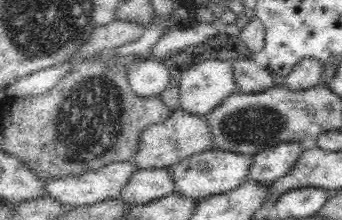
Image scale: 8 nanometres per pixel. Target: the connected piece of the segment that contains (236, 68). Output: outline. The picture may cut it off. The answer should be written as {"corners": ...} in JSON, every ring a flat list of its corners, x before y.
{"corners":[[252,59,231,61,238,93,261,93,275,86,273,73,267,67,258,67]]}

